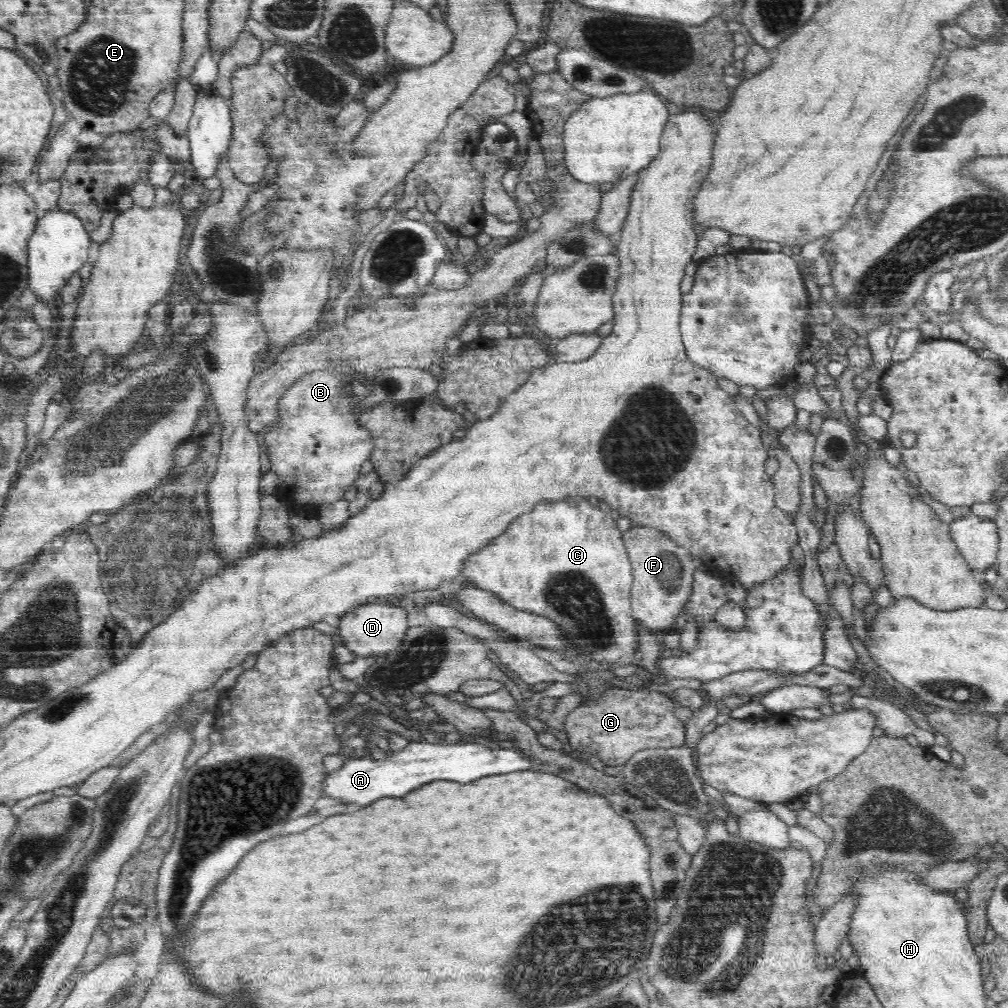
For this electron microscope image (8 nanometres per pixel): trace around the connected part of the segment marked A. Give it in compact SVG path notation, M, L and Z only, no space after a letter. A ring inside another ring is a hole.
M468 740L456 744L431 744L426 741L406 742L405 747L399 752L389 752L385 760L375 760L371 756L363 756L358 759L345 759L340 769L326 774L326 786L322 790L322 798L334 798L341 802L354 802L358 806L368 806L374 800L382 796L404 796L406 792L412 792L420 788L422 784L428 784L435 780L456 780L456 782L473 782L482 777L504 774L509 772L531 770L531 761L523 757L517 748L494 749L478 743L469 743Z

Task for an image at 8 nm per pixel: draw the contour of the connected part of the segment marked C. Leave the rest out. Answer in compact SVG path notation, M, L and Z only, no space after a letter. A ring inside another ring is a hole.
M566 498L556 502L542 502L534 506L529 513L522 514L506 530L494 537L485 547L475 551L474 554L468 555L463 562L460 570L460 576L464 584L477 586L479 589L494 593L499 600L518 610L530 611L534 614L545 615L546 618L553 619L558 626L580 647L580 654L587 656L590 660L596 660L599 663L615 664L620 658L631 656L636 653L639 634L634 627L634 617L631 613L631 586L633 583L633 570L629 561L625 542L623 541L623 532L618 529L616 521L610 516L610 512L604 512L596 506L592 506L588 499L583 498Z

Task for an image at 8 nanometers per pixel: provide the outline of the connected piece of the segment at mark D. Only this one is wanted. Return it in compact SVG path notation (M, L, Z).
M364 604L340 617L340 640L356 656L383 657L394 652L406 636L406 611L391 604Z

